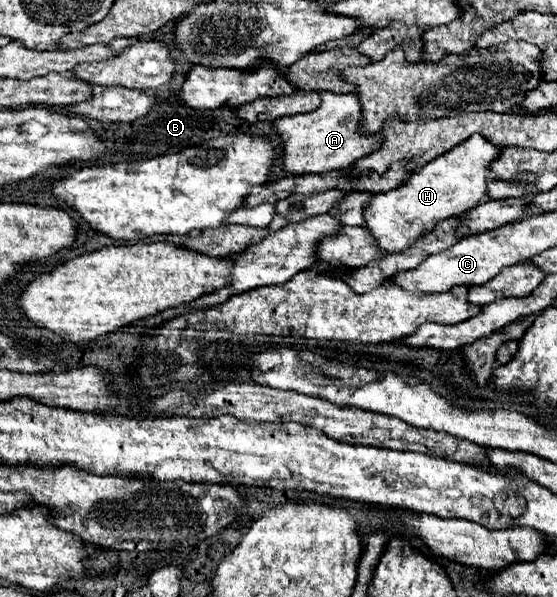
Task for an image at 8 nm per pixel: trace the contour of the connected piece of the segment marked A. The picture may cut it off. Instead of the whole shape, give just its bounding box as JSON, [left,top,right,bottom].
[271,93,379,175]

